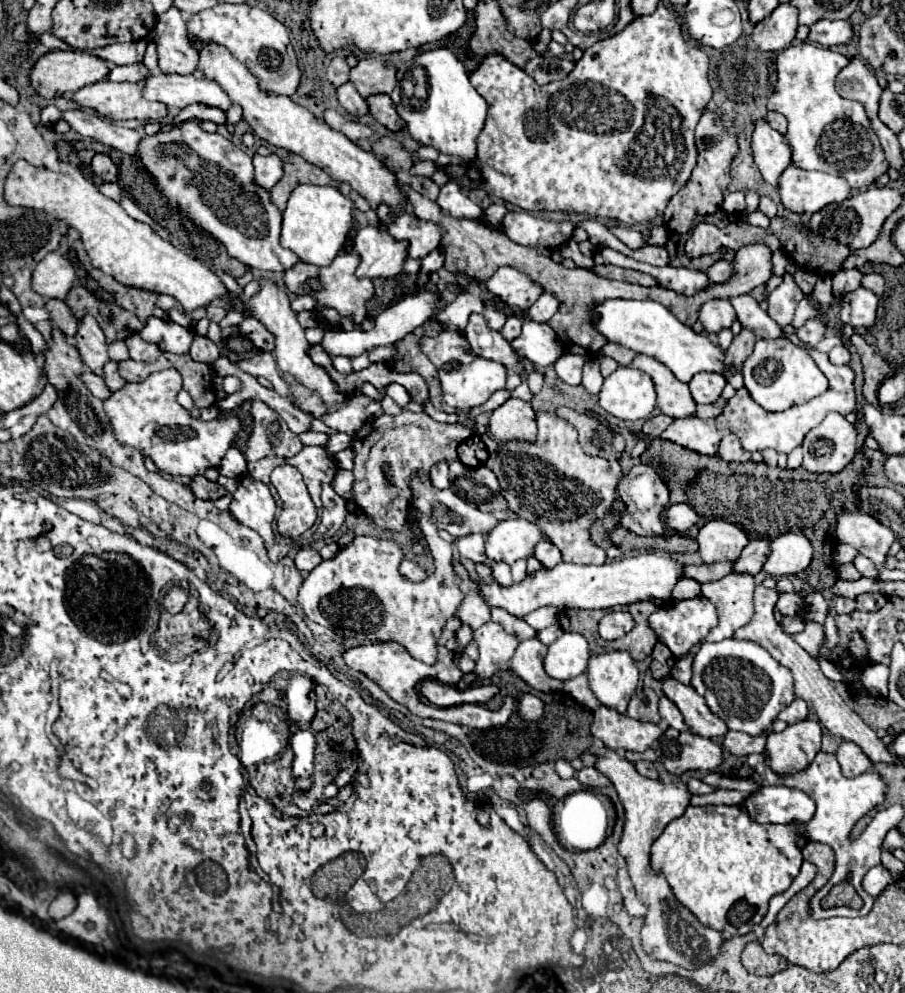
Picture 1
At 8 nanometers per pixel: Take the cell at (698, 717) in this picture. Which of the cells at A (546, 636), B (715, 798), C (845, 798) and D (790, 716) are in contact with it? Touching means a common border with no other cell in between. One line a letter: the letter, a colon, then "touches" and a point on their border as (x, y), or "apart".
A: apart
B: apart
C: apart
D: apart

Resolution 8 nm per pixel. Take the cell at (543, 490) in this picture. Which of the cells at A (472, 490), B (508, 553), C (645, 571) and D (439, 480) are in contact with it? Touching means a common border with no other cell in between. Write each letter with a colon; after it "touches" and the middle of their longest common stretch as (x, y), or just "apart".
A: touches (500, 485)
B: touches (529, 521)
C: touches (582, 563)
D: apart

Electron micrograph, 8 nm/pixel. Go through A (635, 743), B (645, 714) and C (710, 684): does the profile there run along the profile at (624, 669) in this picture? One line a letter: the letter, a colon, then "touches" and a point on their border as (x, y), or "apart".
A: touches (613, 709)
B: touches (629, 700)
C: apart

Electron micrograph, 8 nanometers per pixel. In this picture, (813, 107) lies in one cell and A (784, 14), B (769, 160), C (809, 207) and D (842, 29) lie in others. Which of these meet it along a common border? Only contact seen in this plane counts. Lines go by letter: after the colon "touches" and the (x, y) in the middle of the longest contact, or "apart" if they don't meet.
A: touches (784, 48)
B: touches (789, 147)
C: touches (825, 172)
D: touches (818, 44)

